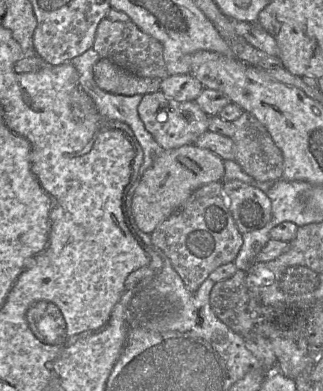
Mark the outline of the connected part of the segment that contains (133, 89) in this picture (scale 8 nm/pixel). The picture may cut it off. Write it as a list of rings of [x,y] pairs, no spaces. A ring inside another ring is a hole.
[[[103,57],[94,64],[93,76],[102,90],[125,96],[157,92],[162,81],[159,78],[136,76]]]

